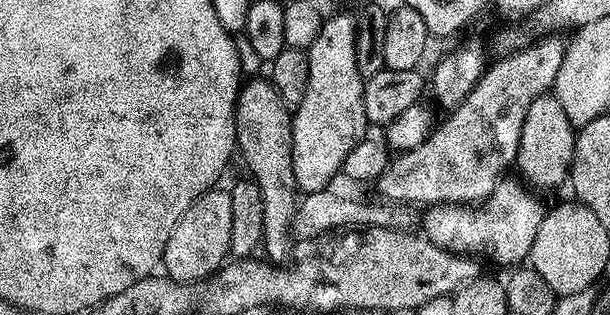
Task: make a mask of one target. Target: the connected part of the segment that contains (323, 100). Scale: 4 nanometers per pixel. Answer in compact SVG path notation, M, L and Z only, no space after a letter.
M351 16L328 17L321 25L319 37L307 49L307 93L292 115L293 173L298 189L305 194L322 190L334 174L344 169L347 154L351 154L351 150L366 137L365 130L369 128L366 108L363 106L364 81L358 74L354 58L355 28L356 23Z

